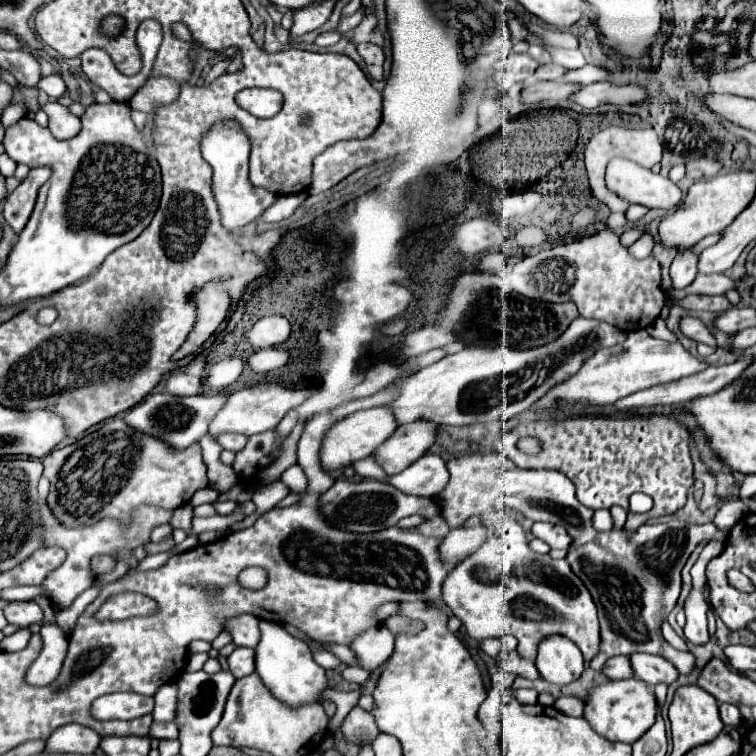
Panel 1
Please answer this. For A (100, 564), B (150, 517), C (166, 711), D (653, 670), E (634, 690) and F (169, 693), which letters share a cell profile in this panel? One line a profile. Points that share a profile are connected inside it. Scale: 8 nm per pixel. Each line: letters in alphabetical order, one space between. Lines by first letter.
A
B
C F
D
E

